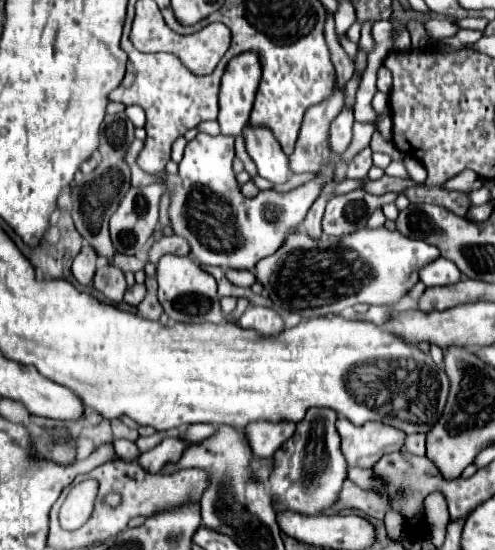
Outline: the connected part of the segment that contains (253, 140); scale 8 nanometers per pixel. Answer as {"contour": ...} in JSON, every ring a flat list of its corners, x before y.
{"contour":[[247,125,243,135,247,143,247,153,255,161,259,175,275,185,287,183,291,177,289,157,281,151,269,129,253,129,251,125]]}

